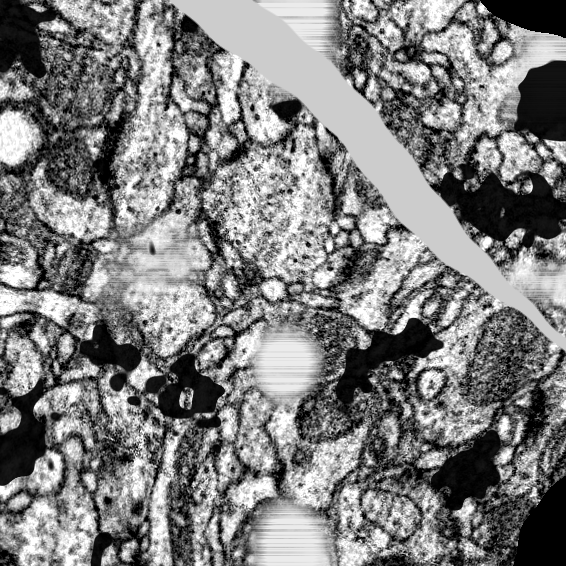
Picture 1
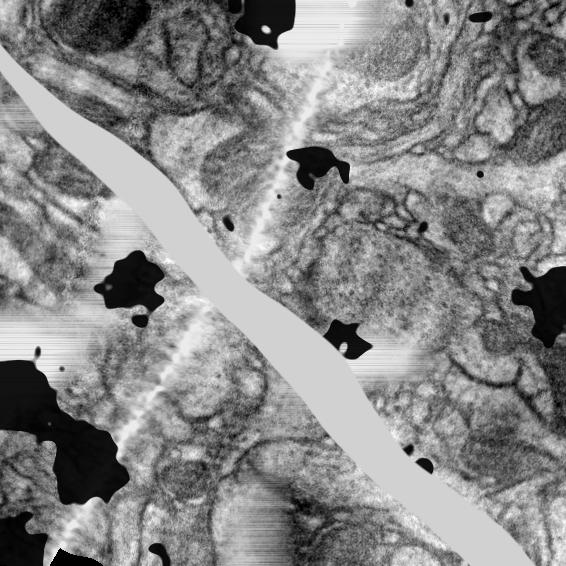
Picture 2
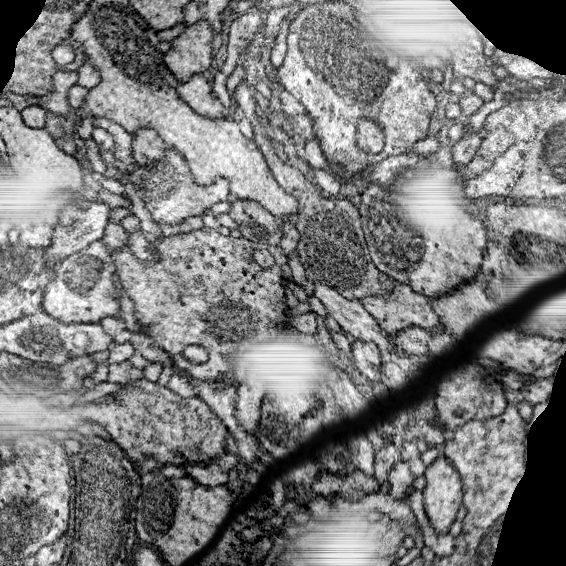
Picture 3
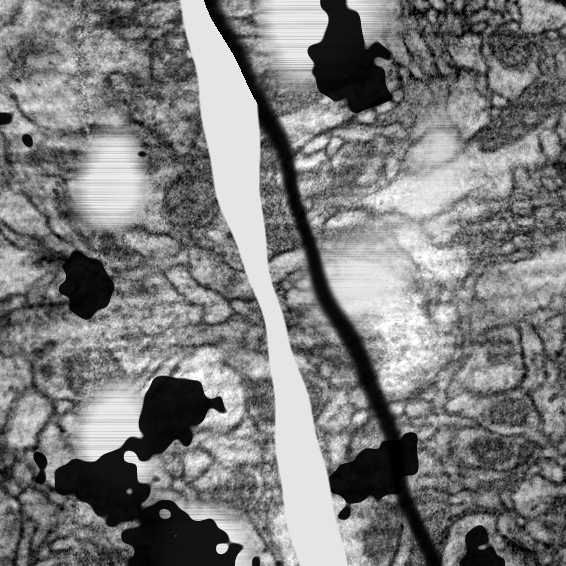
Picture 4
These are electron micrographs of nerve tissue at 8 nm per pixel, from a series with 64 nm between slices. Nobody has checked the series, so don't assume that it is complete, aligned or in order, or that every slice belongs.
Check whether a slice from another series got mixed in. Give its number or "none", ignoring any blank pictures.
none

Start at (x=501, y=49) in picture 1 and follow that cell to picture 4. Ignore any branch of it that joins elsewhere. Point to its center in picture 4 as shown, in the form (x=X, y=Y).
(x=549, y=137)

